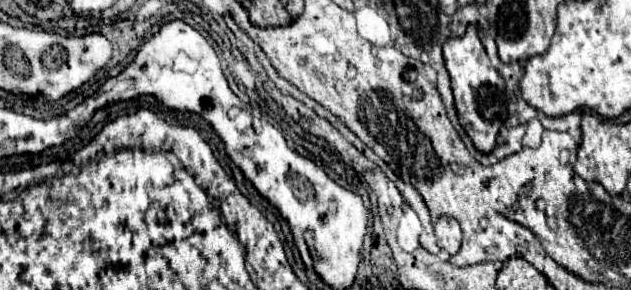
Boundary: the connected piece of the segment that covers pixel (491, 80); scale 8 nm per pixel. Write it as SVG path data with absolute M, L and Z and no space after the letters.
M468 25L464 37L450 37L444 43L444 59L452 79L452 91L460 125L466 129L468 137L472 139L478 151L490 153L494 149L496 133L506 119L506 93L504 79L492 67L482 41L478 39L476 25Z

